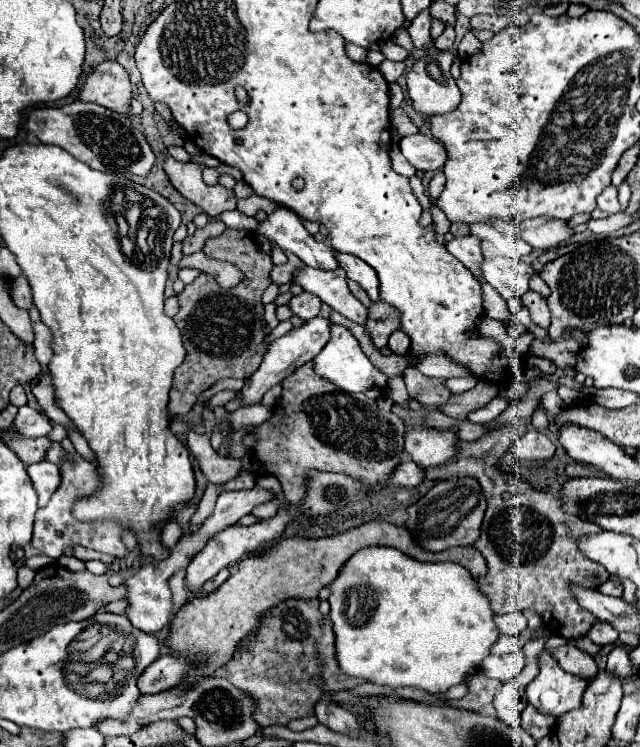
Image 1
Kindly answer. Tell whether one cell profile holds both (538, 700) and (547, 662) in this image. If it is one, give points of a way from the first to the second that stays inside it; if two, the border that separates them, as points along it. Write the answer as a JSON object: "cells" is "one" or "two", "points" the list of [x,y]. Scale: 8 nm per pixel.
{"cells":"one","points":[[534,699]]}

